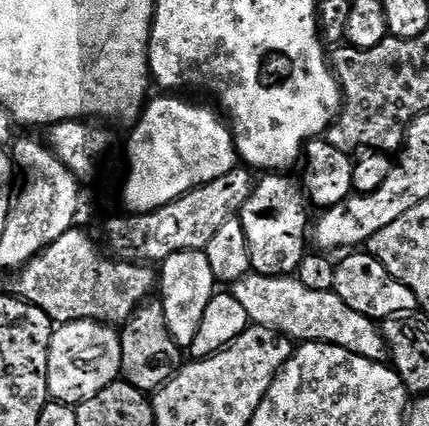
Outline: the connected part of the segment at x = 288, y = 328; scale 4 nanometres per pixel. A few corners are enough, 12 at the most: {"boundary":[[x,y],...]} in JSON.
{"boundary":[[253,272],[249,323],[385,361],[383,329],[333,291]]}

